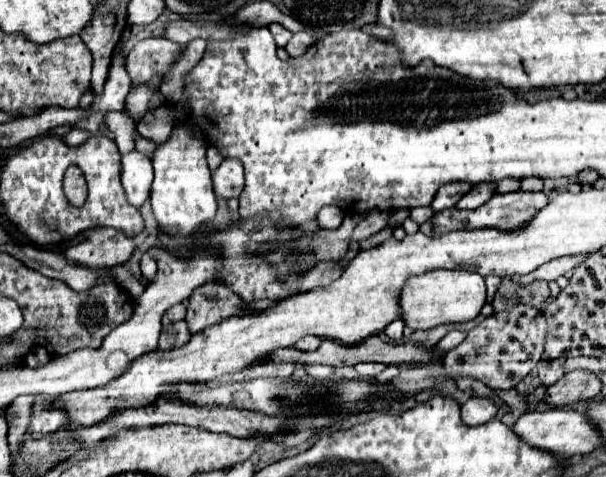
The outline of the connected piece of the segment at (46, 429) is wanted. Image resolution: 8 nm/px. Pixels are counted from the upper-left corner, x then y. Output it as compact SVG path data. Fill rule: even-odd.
M36 395L36 403L32 405L32 421L28 427L28 435L34 439L46 437L62 427L66 421L66 413L62 409L52 407L52 399L44 395Z

